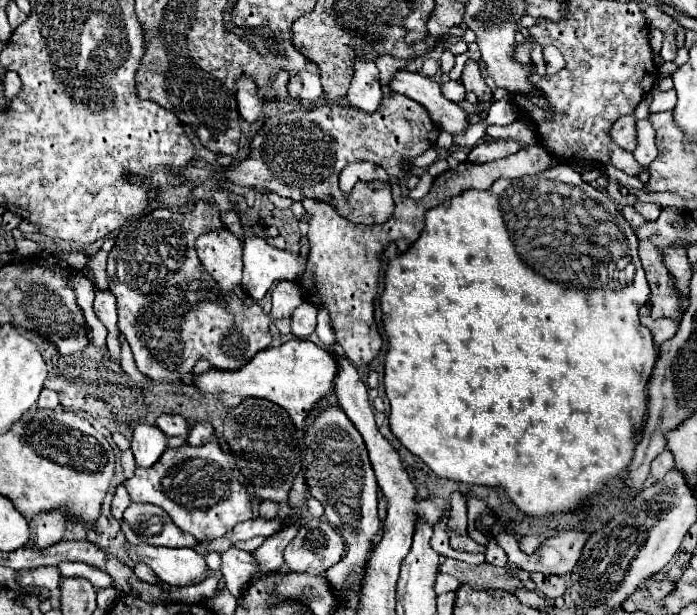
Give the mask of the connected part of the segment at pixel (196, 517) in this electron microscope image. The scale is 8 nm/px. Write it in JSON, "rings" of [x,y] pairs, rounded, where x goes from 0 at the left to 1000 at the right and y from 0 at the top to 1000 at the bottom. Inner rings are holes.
{"rings":[[[283,686],[268,712],[268,719],[254,728],[245,732],[240,728],[234,735],[234,741],[214,761],[194,761],[194,774],[185,777],[179,784],[188,813],[191,816],[214,816],[214,820],[225,820],[231,823],[257,859],[263,859],[265,865],[274,865],[286,881],[297,878],[297,875],[311,875],[326,868],[337,852],[352,849],[363,839],[360,833],[360,813],[354,807],[354,800],[349,797],[346,784],[334,774],[331,761],[326,761],[326,745],[317,735],[317,725],[308,712],[308,699],[300,686]]]}

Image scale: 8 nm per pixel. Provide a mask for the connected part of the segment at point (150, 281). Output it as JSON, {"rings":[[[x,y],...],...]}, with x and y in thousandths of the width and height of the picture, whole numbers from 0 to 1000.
{"rings":[[[286,325],[274,345],[251,345],[228,338],[182,361],[156,410],[154,459],[156,475],[168,485],[171,537],[191,569],[194,592],[222,624],[240,624],[248,631],[265,628],[263,615],[274,608],[277,595],[294,582],[311,602],[343,602],[369,572],[389,563],[386,524],[389,517],[374,504],[354,504],[354,488],[340,478],[320,478],[311,459],[291,439],[291,429],[280,410],[280,390],[303,374],[323,371],[317,345],[306,328]]]}

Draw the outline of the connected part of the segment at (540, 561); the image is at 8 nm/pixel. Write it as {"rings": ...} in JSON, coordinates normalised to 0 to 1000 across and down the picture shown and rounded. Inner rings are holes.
{"rings":[[[831,859],[805,865],[802,875],[782,878],[762,901],[762,907],[750,904],[750,920],[745,917],[745,924],[756,930],[776,930],[785,937],[811,937],[831,914],[839,878],[842,868]]]}

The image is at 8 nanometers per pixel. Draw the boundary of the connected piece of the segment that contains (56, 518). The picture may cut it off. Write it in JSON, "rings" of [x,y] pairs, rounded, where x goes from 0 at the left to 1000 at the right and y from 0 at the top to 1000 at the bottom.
{"rings":[[[88,829],[56,836],[42,849],[42,881],[53,891],[70,891],[85,885],[96,862],[96,839]]]}

